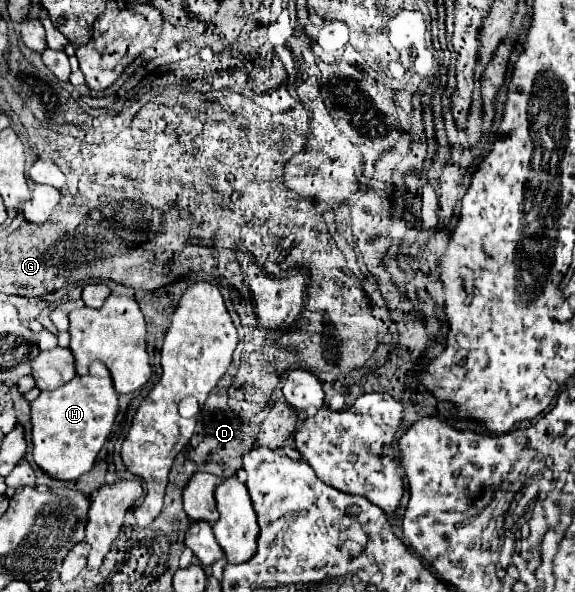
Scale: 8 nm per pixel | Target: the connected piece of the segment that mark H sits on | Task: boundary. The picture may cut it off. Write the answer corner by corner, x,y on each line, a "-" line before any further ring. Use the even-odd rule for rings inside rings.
93,363
93,373
85,377
75,377
69,383
61,385
55,391
41,391
41,395
31,401
31,441
33,441
33,459
37,467
57,481
75,481
79,475
91,471
105,439
111,433
117,415
117,393
111,385
111,375
105,365

